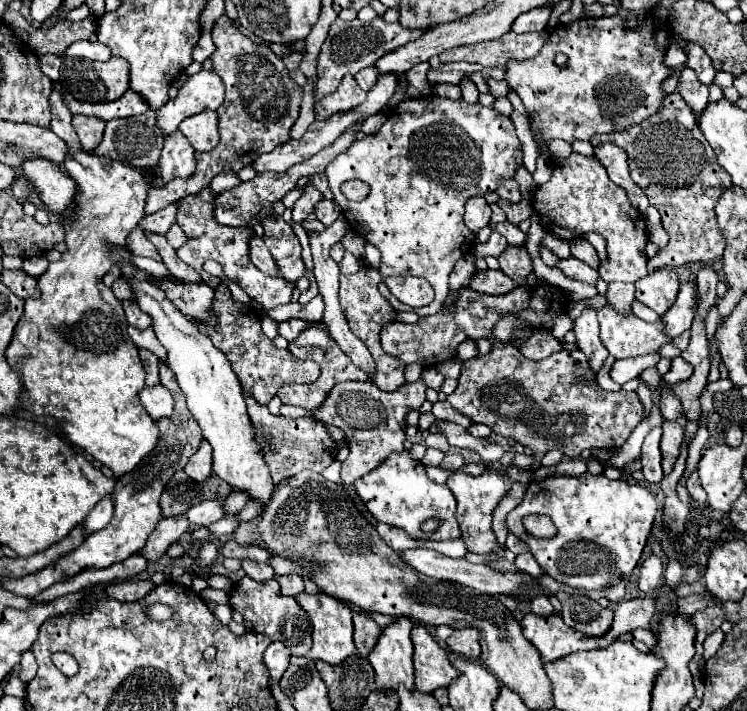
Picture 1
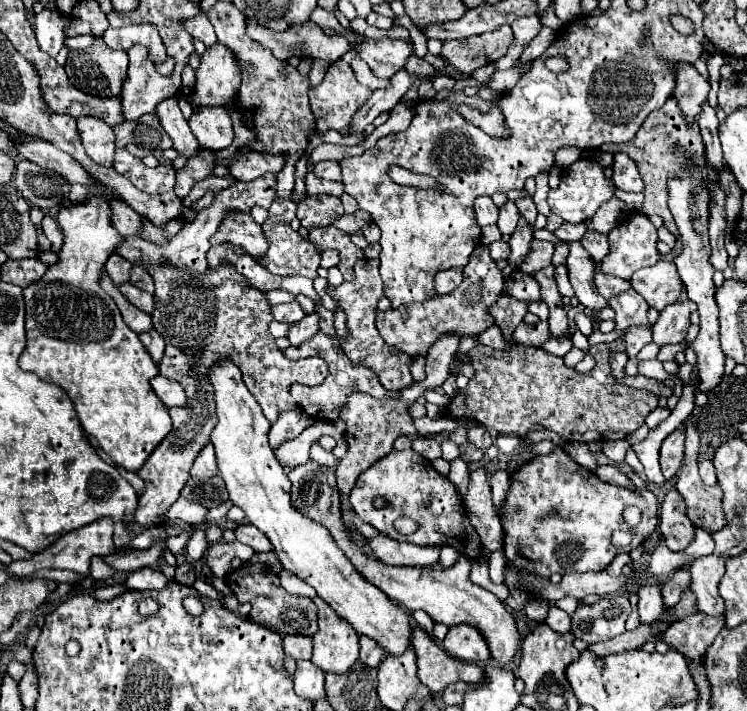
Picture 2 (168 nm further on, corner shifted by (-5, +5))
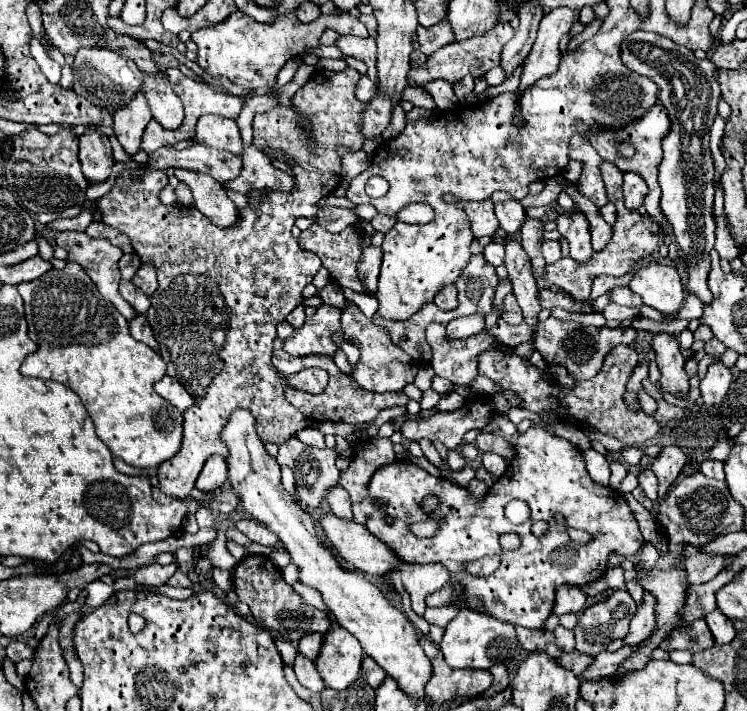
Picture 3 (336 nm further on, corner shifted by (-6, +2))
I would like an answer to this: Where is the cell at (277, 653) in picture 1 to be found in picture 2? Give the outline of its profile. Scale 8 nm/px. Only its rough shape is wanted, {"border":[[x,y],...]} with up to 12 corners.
{"border":[[284,637],[284,655],[296,661],[312,657],[312,637]]}

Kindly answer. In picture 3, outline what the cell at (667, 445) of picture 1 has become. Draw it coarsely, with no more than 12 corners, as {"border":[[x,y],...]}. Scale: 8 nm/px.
{"border":[[667,446],[653,460],[659,498],[679,476],[685,454]]}

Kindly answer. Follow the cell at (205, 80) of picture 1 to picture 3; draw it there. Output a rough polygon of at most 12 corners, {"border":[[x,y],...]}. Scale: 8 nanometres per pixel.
{"border":[[235,10],[197,30],[197,64],[269,92],[325,30],[369,38],[349,12],[261,24]]}

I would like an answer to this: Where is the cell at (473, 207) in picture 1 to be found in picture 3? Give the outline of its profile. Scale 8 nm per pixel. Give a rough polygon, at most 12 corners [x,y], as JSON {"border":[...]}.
{"border":[[444,196],[447,202],[458,202],[471,222],[475,238],[493,236],[499,228],[493,202],[457,201]]}

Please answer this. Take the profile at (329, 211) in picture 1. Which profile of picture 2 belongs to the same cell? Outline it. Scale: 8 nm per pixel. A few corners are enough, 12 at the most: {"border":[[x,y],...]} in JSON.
{"border":[[364,211],[352,215],[340,215],[334,219],[334,227],[356,233],[370,215]]}

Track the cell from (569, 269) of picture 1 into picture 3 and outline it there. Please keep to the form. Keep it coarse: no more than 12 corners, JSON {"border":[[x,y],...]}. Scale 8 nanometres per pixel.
{"border":[[627,286],[611,290],[611,302],[641,308],[641,296]]}

